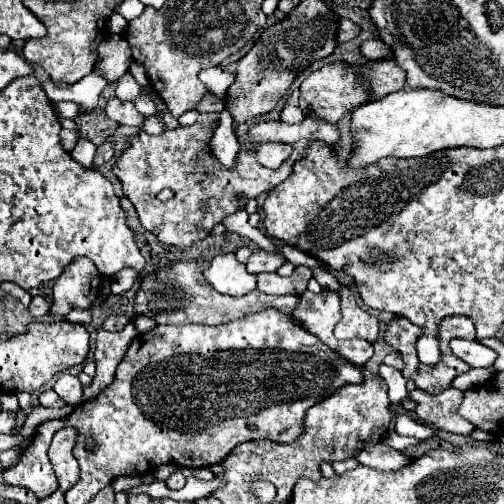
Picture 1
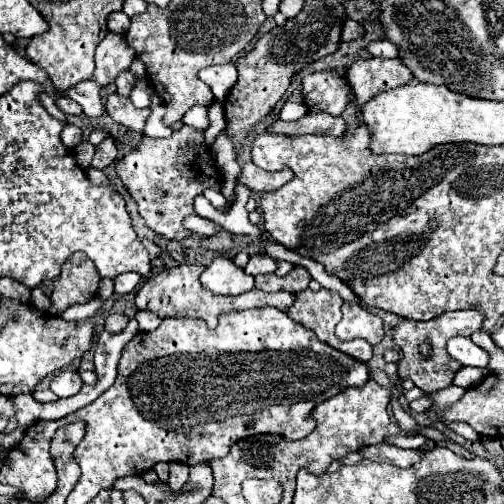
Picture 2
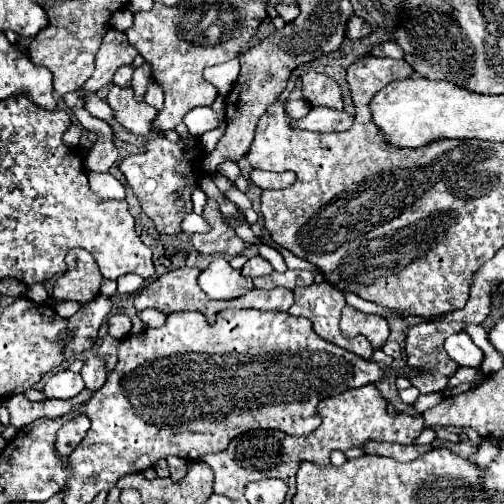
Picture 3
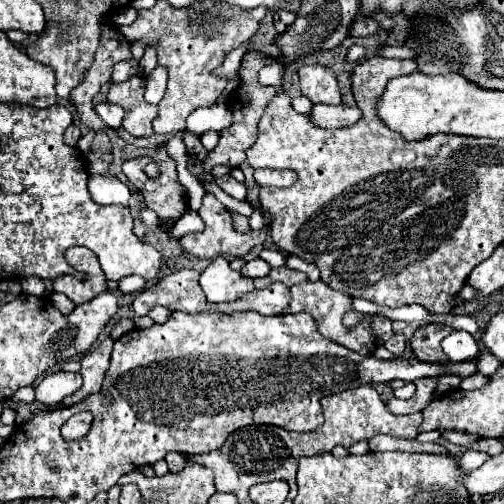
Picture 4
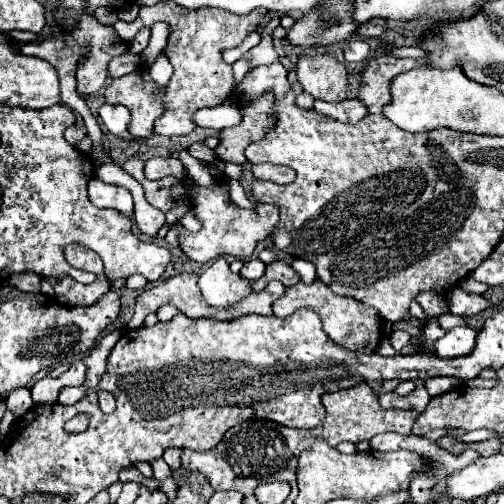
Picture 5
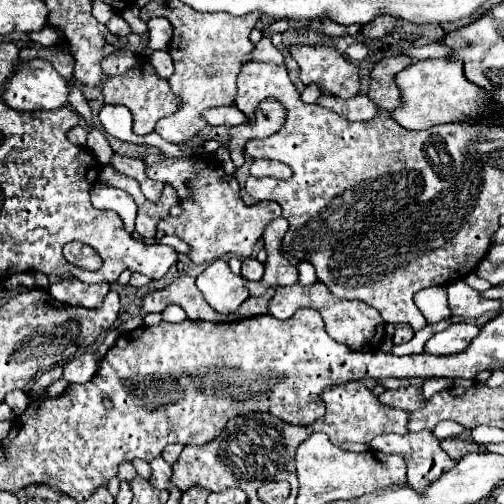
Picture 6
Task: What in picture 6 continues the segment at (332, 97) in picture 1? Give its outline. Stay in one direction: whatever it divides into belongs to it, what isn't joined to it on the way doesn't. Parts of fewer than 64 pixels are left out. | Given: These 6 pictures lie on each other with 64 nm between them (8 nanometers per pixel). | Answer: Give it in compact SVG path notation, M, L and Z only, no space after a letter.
M290 46L292 58L300 66L304 84L318 84L336 96L356 96L360 92L360 68L346 60L334 46Z

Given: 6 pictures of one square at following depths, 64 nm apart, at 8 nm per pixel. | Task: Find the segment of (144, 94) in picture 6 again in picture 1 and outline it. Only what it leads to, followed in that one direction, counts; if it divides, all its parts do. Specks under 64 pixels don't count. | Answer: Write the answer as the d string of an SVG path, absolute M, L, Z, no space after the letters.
M110 98L104 110L106 110L106 116L118 124L132 126L132 128L142 128L142 124L144 124L144 116L136 110L136 106L132 102L122 102L118 98Z

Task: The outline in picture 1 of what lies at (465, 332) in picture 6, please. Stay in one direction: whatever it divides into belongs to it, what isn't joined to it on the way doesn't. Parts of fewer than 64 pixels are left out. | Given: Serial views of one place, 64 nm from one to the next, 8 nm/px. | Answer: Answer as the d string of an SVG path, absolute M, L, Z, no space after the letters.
M454 338L454 340L450 340L450 348L456 358L464 360L468 366L474 366L474 368L488 368L496 360L496 352L482 346L476 340Z

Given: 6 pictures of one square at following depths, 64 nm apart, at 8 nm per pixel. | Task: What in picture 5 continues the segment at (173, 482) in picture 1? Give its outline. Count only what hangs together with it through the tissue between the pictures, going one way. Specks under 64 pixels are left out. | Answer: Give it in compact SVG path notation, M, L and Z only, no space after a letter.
M166 448L162 458L166 460L166 464L168 464L172 470L178 470L178 468L180 468L180 454L182 454L182 448Z

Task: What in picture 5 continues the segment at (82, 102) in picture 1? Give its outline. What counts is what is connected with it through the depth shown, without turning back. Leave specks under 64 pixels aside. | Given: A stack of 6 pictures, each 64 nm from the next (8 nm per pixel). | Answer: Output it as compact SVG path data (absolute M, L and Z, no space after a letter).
M104 104L100 110L98 110L100 118L102 118L102 124L106 126L106 130L118 138L127 141L141 141L142 138L132 136L128 132L128 120L130 120L130 112L128 108L124 106L110 106L110 104Z

